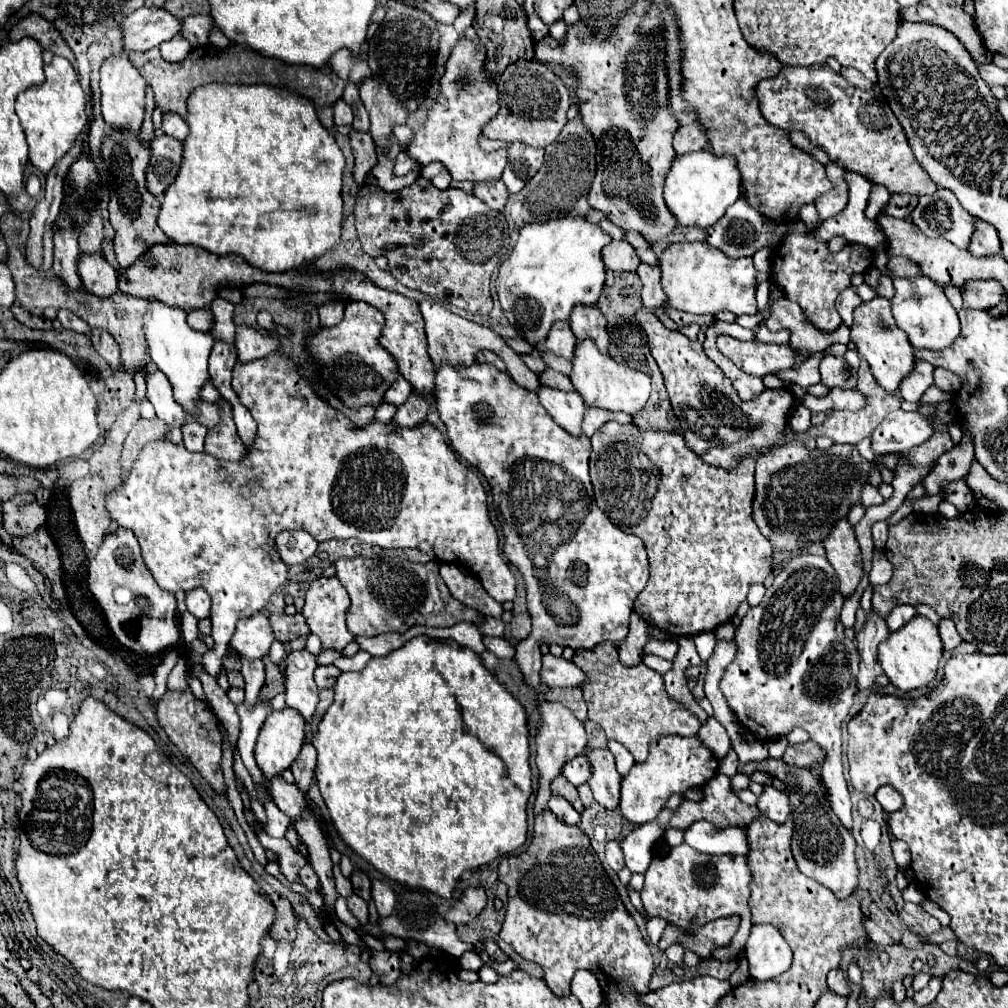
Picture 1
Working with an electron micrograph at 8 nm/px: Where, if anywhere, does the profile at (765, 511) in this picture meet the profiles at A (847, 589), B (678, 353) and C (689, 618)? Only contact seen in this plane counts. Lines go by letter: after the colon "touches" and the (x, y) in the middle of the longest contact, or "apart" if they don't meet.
A: touches (832, 528)
B: touches (770, 448)
C: touches (753, 519)

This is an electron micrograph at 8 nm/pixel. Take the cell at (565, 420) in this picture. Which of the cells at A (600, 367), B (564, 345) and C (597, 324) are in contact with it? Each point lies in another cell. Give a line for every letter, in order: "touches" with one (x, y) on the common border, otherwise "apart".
A: touches (580, 397)
B: apart
C: apart

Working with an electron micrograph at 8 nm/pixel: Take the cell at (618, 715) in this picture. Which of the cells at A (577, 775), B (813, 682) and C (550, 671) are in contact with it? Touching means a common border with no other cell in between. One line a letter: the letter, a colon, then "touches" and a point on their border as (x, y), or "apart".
A: apart
B: apart
C: touches (581, 670)

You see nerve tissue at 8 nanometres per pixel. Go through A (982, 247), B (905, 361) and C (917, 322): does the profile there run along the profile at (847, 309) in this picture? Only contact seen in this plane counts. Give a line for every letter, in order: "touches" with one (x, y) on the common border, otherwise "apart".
A: apart
B: touches (853, 313)
C: apart

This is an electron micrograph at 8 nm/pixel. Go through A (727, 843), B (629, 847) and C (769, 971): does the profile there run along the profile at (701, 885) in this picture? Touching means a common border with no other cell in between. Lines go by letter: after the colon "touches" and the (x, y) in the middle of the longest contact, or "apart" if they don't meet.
A: touches (712, 853)
B: touches (649, 865)
C: touches (747, 937)

